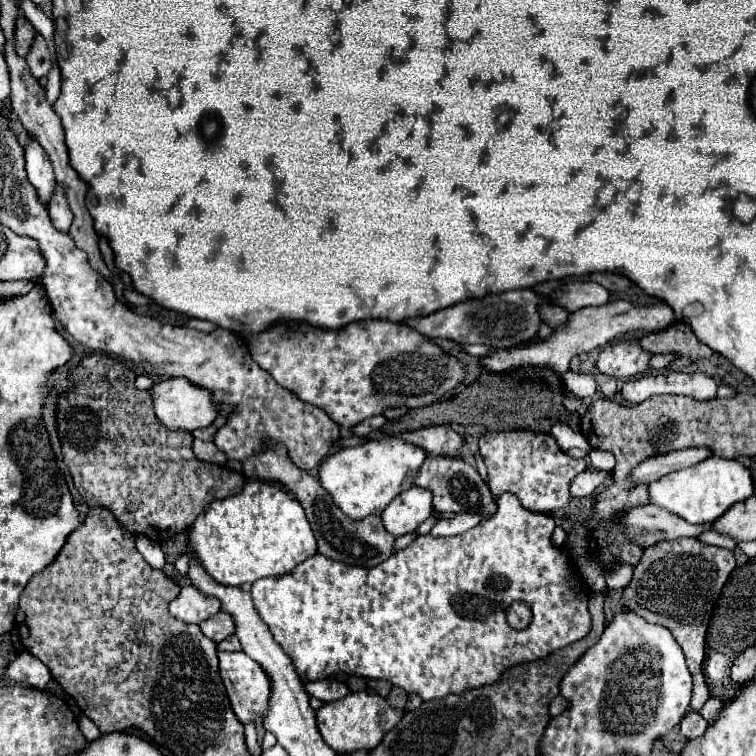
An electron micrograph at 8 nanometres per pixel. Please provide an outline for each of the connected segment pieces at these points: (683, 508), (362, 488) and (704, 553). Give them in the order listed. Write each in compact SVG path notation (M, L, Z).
M710 456L690 468L670 472L660 480L650 482L648 494L654 506L668 508L670 512L682 516L690 524L710 524L718 516L722 516L732 504L750 498L754 494L754 486L748 468L744 468L738 460Z
M386 438L370 440L362 446L342 448L330 454L320 464L320 484L332 496L334 504L354 520L362 520L370 514L380 516L390 500L414 486L414 476L422 466L426 452L410 442Z
M694 538L658 542L644 550L642 560L634 566L630 584L622 592L624 610L642 616L646 622L666 626L672 632L674 640L684 650L688 670L694 678L692 704L690 704L694 712L698 712L702 704L706 704L706 700L710 698L702 672L702 662L706 656L706 632L714 604L734 566L736 566L734 554L732 550L726 548L706 546Z

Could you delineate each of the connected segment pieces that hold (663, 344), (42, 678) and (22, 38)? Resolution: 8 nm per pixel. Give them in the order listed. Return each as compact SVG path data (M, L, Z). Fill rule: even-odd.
M676 322L668 330L660 332L650 332L638 340L638 344L648 350L650 354L668 354L674 352L678 356L690 358L690 360L700 360L700 358L710 358L714 350L700 342L692 328L686 322Z
M20 652L18 658L8 666L6 676L18 682L26 682L34 688L46 688L46 684L50 682L50 670L30 652Z
M18 16L16 30L14 30L14 50L16 50L18 56L26 56L28 54L32 38L34 38L34 30L32 30L30 22L24 16Z

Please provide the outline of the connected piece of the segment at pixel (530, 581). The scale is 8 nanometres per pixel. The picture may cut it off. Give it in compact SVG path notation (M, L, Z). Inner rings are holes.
M504 492L498 498L496 516L464 534L450 538L418 536L382 566L370 570L314 554L286 576L256 580L250 594L256 612L290 656L300 680L326 680L344 672L388 680L408 694L416 692L422 700L436 700L450 696L450 692L494 684L506 668L546 658L590 632L588 590L578 588L580 578L570 554L552 542L554 528L552 516L526 512L514 494ZM516 600L532 610L532 620L522 630L512 628L506 620L506 612Z

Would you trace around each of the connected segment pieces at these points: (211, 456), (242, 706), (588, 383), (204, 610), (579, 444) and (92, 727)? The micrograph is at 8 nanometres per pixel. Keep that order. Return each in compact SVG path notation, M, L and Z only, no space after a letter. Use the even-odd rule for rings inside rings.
M194 440L194 454L198 460L210 462L210 464L224 464L228 458L224 452L220 452L212 442L204 442L204 440Z
M242 650L240 652L218 652L220 658L220 676L226 686L226 694L230 698L232 710L238 716L242 724L248 724L252 720L264 720L270 704L270 694L272 694L272 682L270 676L262 670L262 666L246 656Z
M566 372L562 376L564 380L564 386L574 392L578 398L588 398L588 396L594 396L598 386L596 386L596 380L592 374L582 374L582 372Z
M184 586L178 598L170 602L170 614L182 622L200 624L220 612L220 600L202 594L194 586Z
M554 424L550 434L556 438L558 446L560 446L564 452L568 452L570 448L580 448L580 450L584 450L584 452L590 452L590 450L592 450L592 446L590 446L590 442L586 440L586 436L580 434L580 432L574 432L568 424Z
M80 716L80 730L86 736L86 740L96 740L100 736L98 726L90 718L86 718L86 716Z

